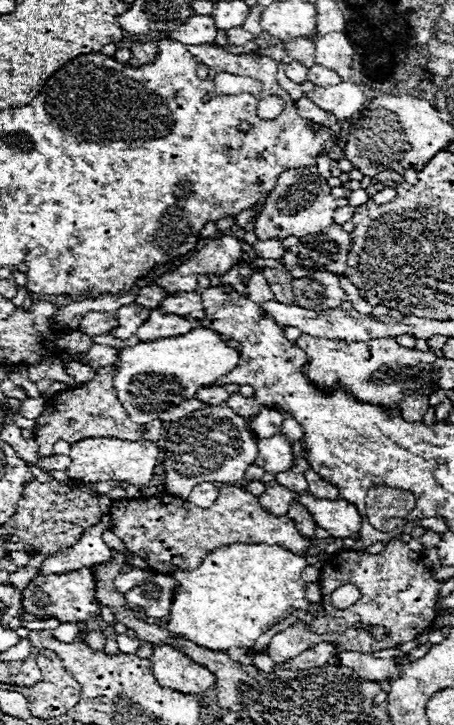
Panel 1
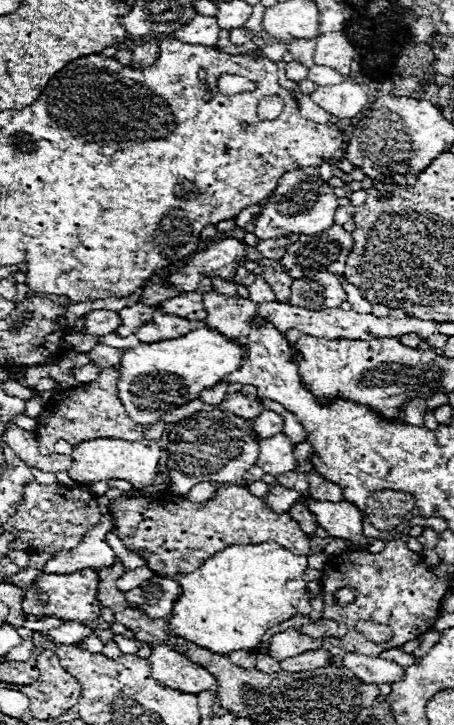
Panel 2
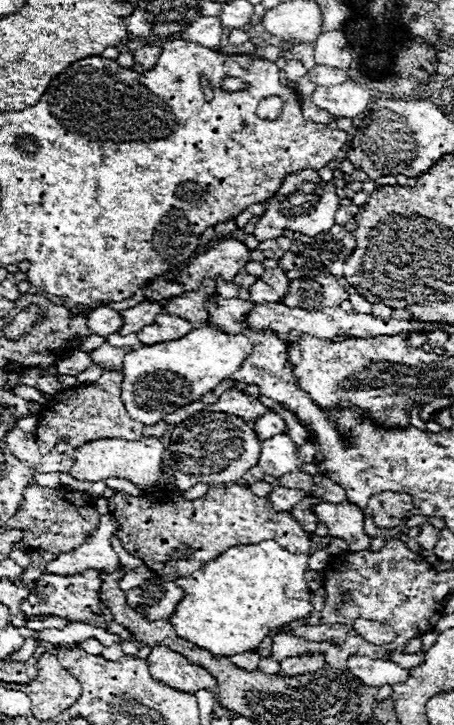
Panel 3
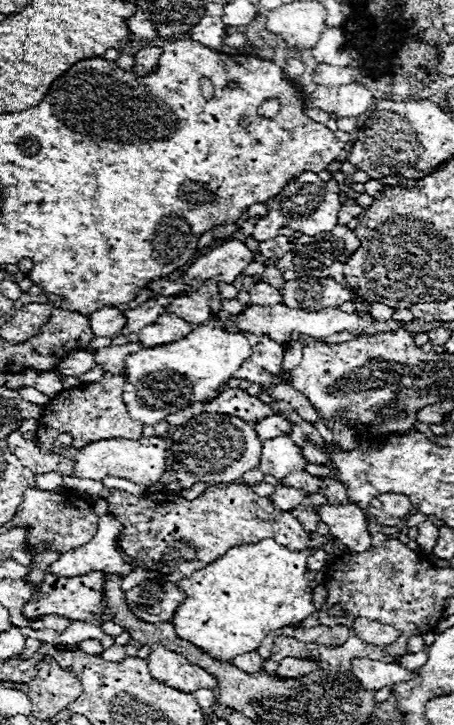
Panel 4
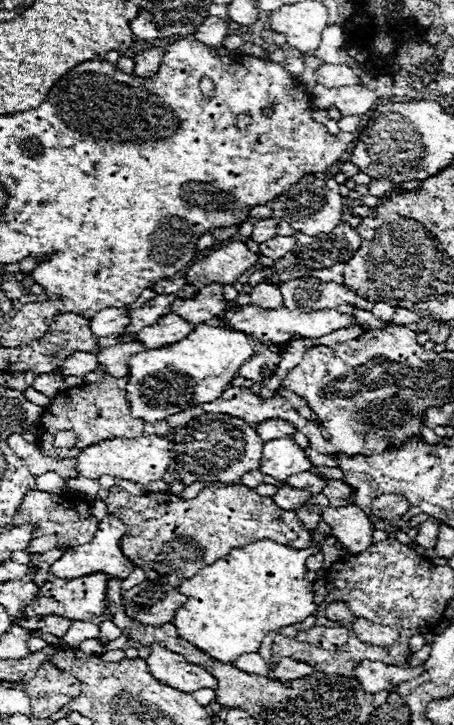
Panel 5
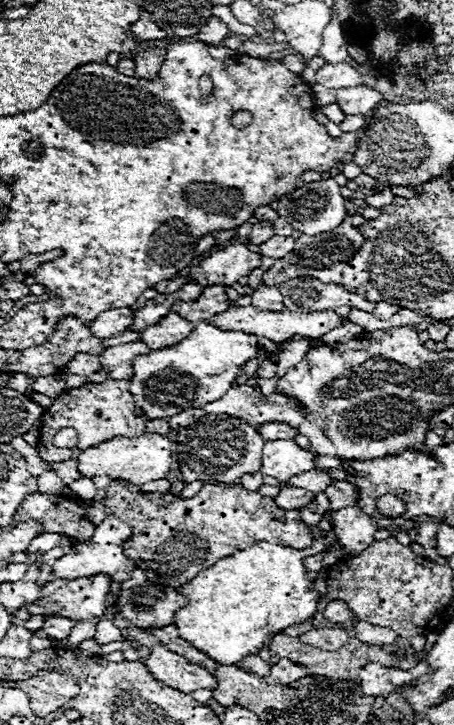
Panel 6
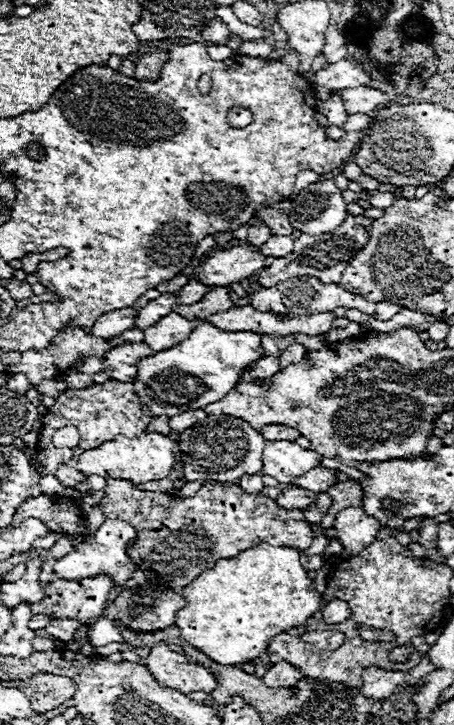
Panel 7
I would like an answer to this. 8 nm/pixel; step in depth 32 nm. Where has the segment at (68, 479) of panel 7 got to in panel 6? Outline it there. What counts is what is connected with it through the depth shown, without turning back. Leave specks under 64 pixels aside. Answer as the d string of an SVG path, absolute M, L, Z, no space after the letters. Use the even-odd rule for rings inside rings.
M70 458L70 460L66 460L66 462L54 464L54 472L58 474L58 478L60 478L66 486L72 484L74 480L80 480L80 478L82 478L82 474L80 474L78 468L76 468L76 458Z

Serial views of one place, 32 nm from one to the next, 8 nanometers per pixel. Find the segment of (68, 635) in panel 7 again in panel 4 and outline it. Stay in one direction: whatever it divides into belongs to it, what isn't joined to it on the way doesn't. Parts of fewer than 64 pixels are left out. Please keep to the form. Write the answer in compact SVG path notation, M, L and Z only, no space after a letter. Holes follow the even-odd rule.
M44 616L44 618L36 620L32 628L34 628L34 630L44 630L44 628L48 628L48 630L56 630L58 634L62 634L68 626L70 626L70 622L68 622L66 618L62 618L62 616Z

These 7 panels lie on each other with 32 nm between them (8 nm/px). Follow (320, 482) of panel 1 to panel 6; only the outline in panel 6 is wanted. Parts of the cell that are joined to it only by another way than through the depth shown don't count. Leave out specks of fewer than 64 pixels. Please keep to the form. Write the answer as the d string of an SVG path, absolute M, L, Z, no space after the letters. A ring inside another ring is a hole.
M334 480L330 488L326 488L326 496L330 498L330 510L337 511L344 506L354 506L358 500L358 488L350 482Z

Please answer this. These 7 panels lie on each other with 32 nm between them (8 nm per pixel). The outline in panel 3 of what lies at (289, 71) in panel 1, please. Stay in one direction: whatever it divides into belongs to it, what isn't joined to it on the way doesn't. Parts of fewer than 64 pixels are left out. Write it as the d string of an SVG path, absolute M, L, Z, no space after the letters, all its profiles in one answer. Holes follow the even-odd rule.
M288 60L286 66L284 66L284 72L286 72L286 78L288 78L288 80L298 82L298 80L306 74L306 68L302 66L300 60Z

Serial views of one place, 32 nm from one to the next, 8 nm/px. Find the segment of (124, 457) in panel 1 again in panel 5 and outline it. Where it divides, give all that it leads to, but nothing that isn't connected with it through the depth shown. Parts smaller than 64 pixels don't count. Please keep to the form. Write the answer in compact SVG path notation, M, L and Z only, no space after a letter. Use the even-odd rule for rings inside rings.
M140 436L140 438L112 438L112 440L102 440L98 444L88 446L86 450L80 450L76 456L76 468L78 474L84 478L100 478L100 476L114 476L122 480L130 480L134 484L148 484L154 480L160 480L170 466L170 448L172 444L164 436Z

